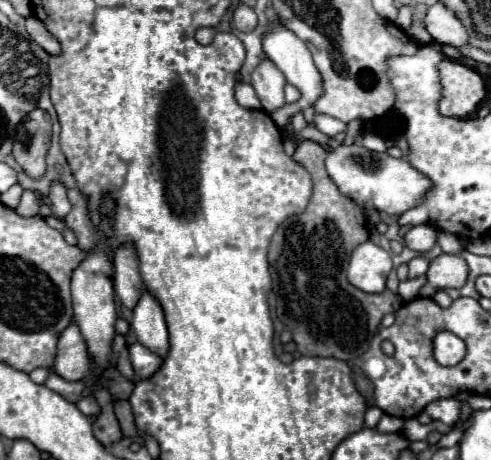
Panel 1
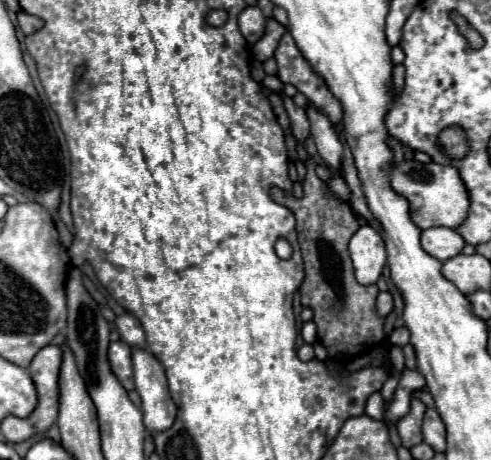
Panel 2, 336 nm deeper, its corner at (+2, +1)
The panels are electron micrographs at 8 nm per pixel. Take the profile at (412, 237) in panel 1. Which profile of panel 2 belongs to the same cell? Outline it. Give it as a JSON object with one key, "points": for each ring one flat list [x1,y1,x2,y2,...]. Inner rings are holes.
{"points":[[448,227,424,229,420,241,422,241,422,249,440,261,446,261,446,259,458,255,462,251,462,247,466,245,464,239,458,235,458,231,448,229]]}

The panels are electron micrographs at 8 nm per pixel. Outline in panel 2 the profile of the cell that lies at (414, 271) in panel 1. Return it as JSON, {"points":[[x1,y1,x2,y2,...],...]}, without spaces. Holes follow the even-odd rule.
{"points":[[388,291,380,293,380,295,378,295,378,313,386,317,392,309,394,309,394,299,392,299,392,295,390,295]]}

